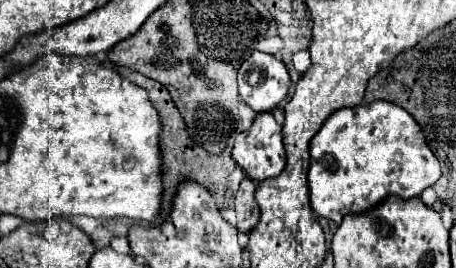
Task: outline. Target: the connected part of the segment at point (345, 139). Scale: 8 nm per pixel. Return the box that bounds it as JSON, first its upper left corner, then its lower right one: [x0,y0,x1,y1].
[310,101,440,223]

